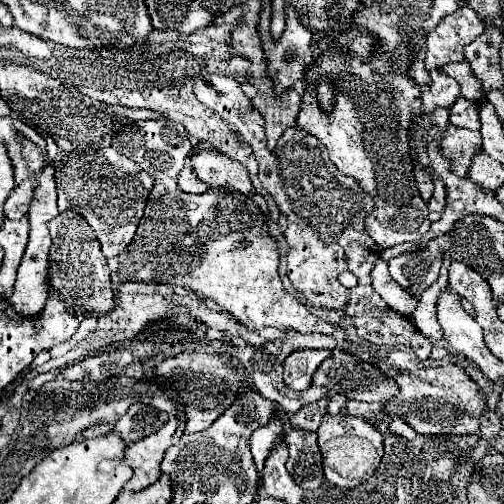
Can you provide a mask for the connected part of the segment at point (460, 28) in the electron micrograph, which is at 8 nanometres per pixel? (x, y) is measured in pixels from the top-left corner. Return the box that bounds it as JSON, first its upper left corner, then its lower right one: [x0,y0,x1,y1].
[427,7,483,71]

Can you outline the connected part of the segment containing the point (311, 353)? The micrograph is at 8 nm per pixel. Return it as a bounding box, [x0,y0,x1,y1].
[285,349,331,391]

